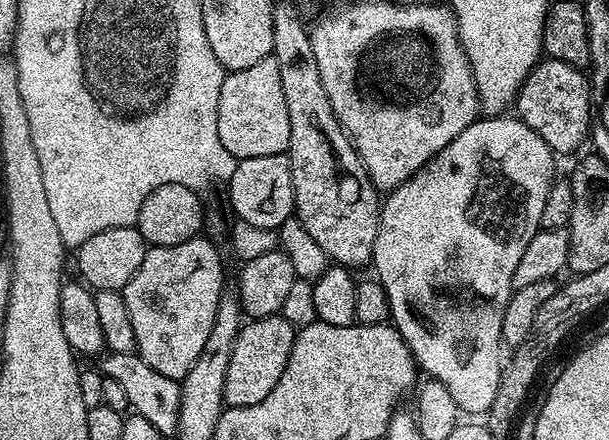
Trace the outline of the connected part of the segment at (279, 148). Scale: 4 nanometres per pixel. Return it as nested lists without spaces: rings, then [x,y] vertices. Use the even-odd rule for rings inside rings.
[[[267,57],[258,63],[253,63],[251,67],[242,67],[242,71],[228,73],[222,83],[222,91],[218,95],[218,139],[222,139],[222,147],[230,151],[237,159],[258,159],[258,155],[278,155],[279,153],[287,154],[288,144],[290,143],[290,115],[286,111],[286,95],[282,91],[282,79],[278,72],[278,59]]]

